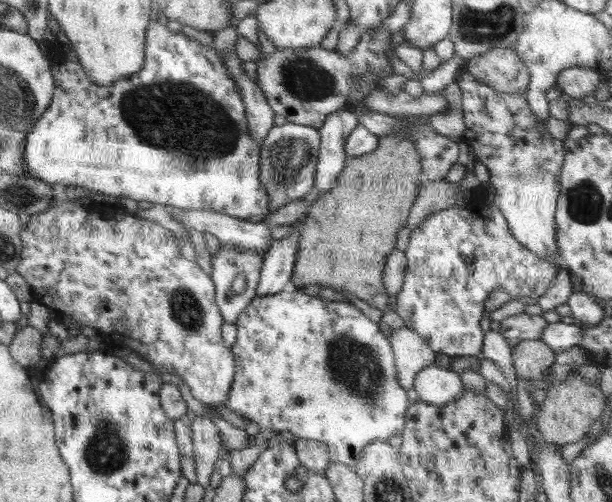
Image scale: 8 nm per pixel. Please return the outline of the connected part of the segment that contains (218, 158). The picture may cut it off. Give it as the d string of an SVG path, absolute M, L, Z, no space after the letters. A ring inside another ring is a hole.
M151 20L146 29L146 55L143 69L130 74L129 77L111 82L109 85L95 85L95 82L87 77L82 64L78 59L76 60L72 50L62 54L62 64L60 64L60 42L56 42L56 39L46 39L45 46L53 62L53 75L57 79L57 92L53 94L53 100L49 108L45 110L44 116L33 126L32 132L24 135L24 140L21 141L19 149L23 151L25 172L30 177L46 182L48 185L56 183L65 186L73 185L108 196L126 197L136 201L147 200L152 203L176 206L184 210L222 211L224 214L253 223L263 221L266 218L269 214L269 198L259 179L261 143L256 142L249 135L241 94L235 80L228 72L227 64L215 49L207 48L195 39L188 38L182 32L170 31L168 27L158 23L157 20Z

